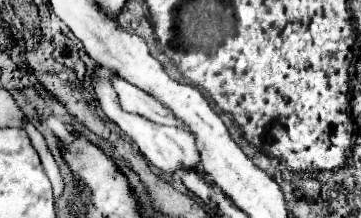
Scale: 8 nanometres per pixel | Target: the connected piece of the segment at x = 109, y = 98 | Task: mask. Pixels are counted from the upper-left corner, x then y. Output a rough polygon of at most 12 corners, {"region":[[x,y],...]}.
{"region":[[94,74],[104,114],[174,180],[198,170],[188,130],[124,112],[110,78]]}

